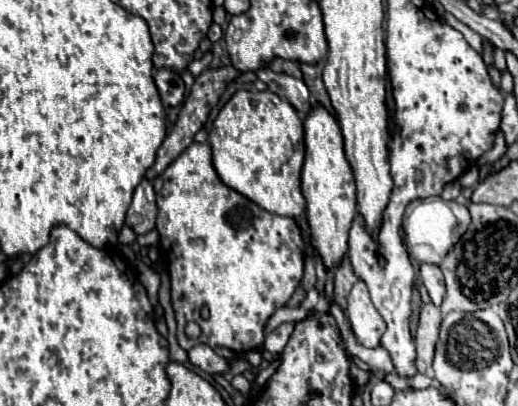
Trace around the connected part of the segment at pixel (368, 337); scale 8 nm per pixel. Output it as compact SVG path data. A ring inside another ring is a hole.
M357 281L347 295L347 317L351 321L351 329L355 337L365 347L379 347L379 339L385 331L385 323L383 317L373 307L367 285L363 281Z

